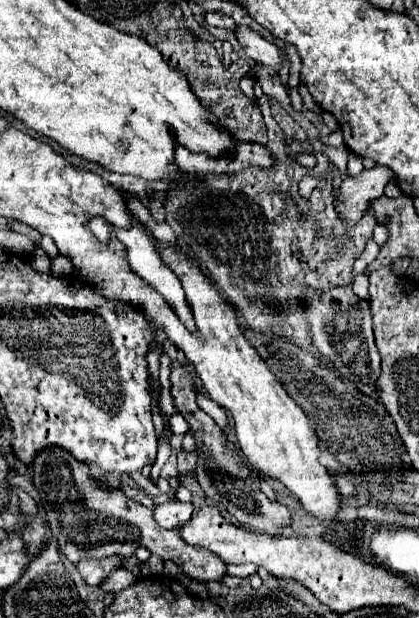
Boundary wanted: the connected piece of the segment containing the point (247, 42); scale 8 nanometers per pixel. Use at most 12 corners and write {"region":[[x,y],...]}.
{"region":[[246,25],[234,35],[248,59],[280,67],[280,49]]}

